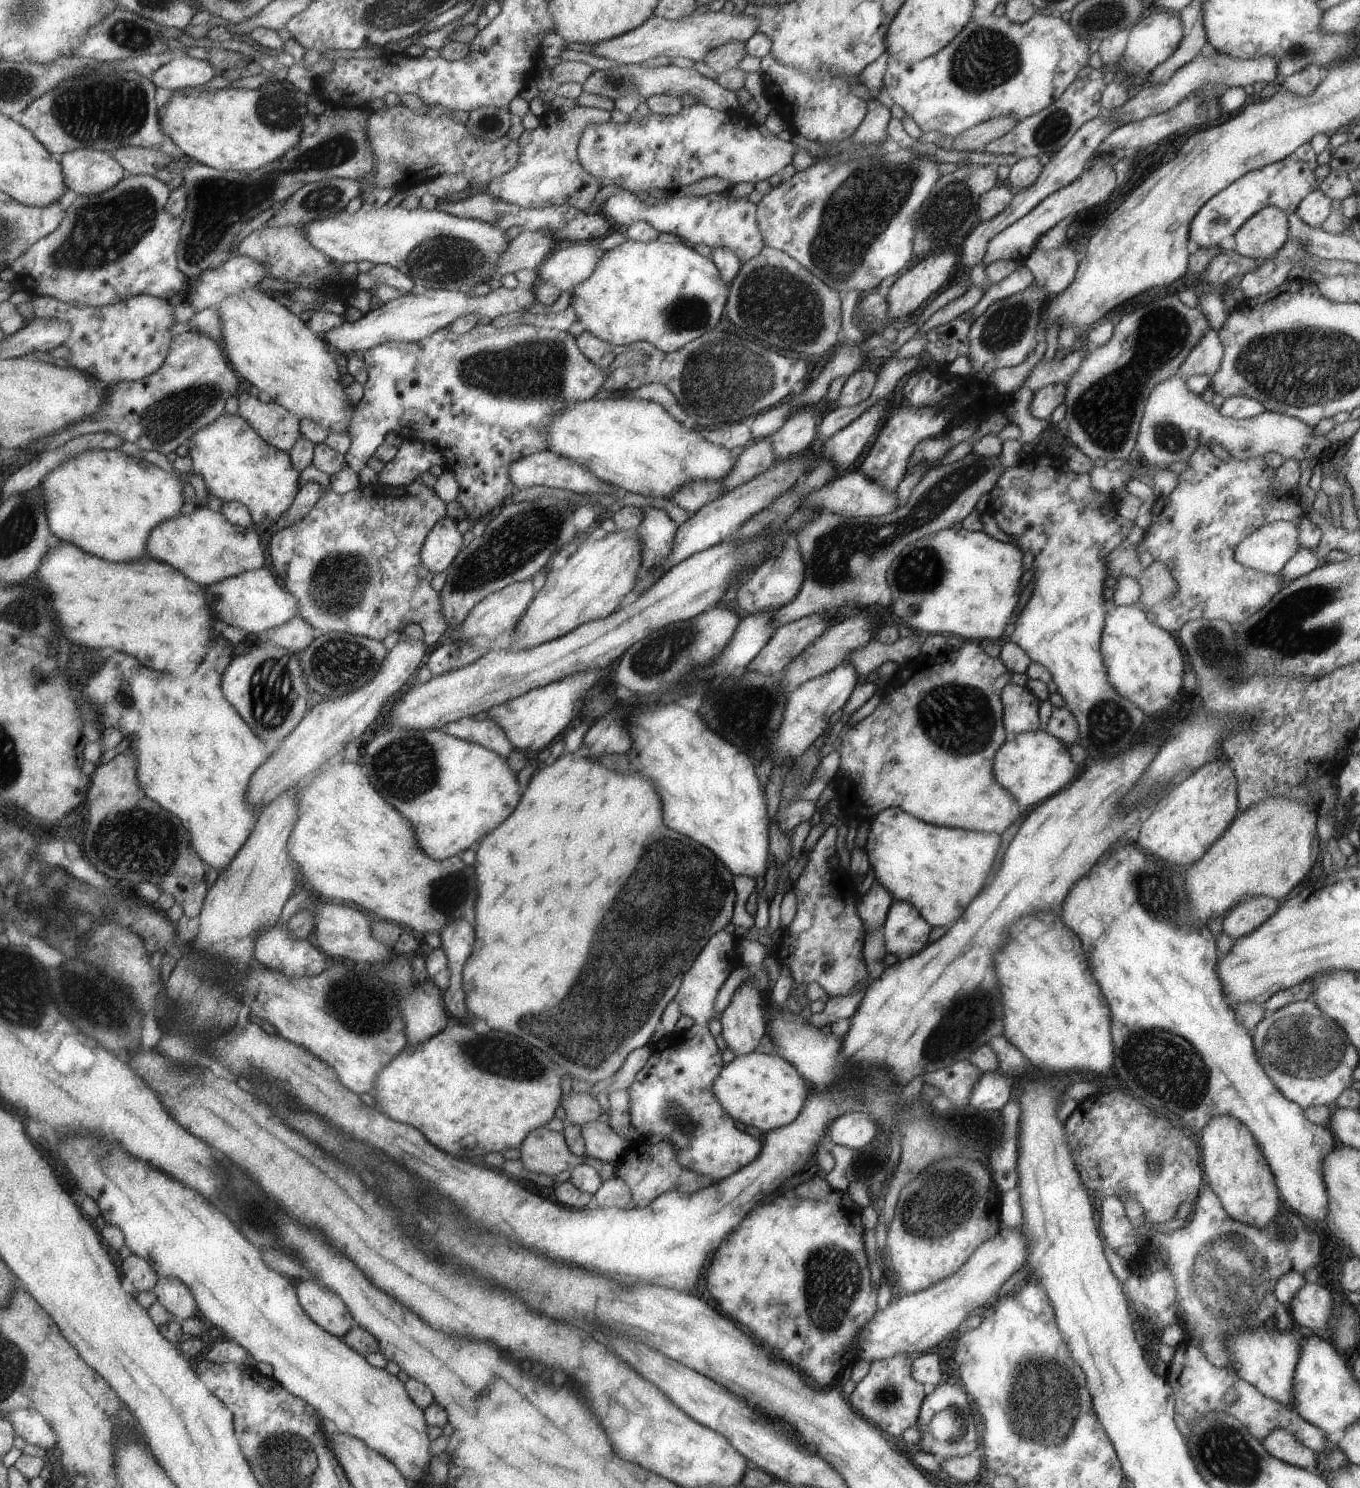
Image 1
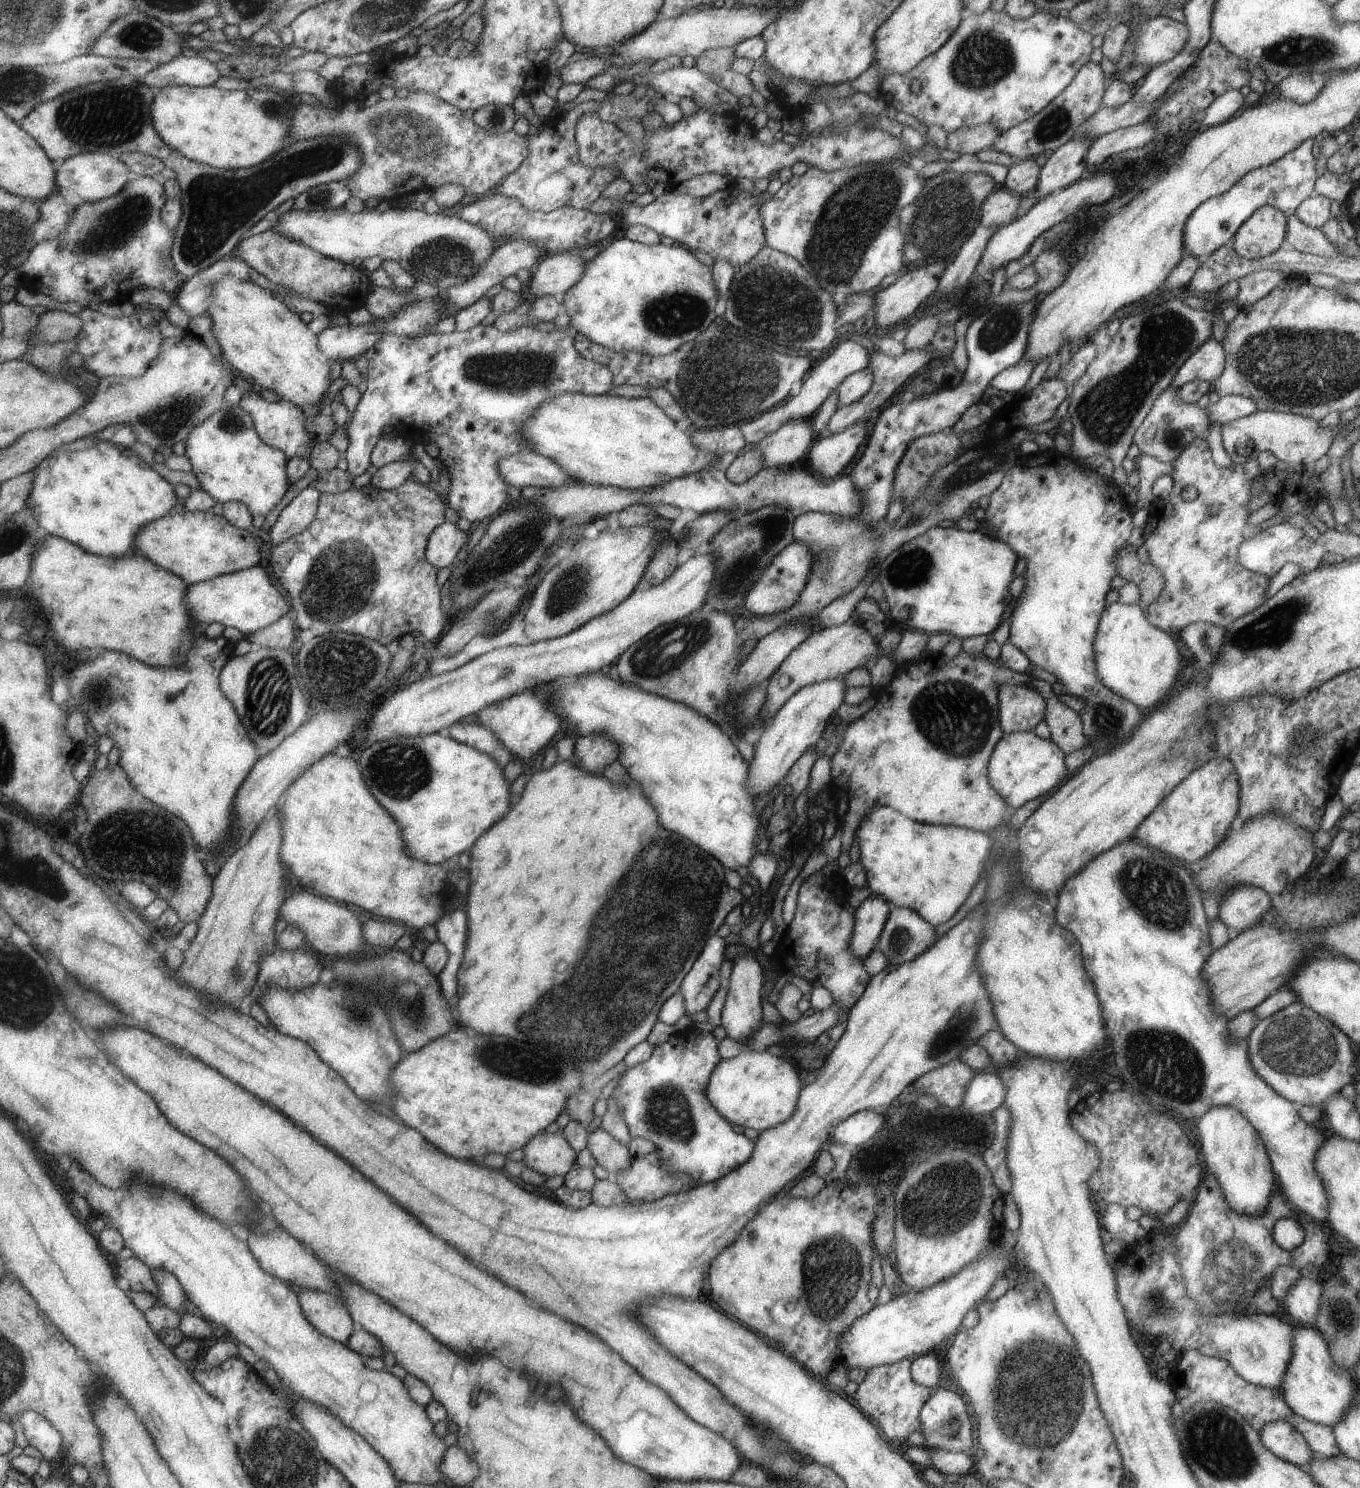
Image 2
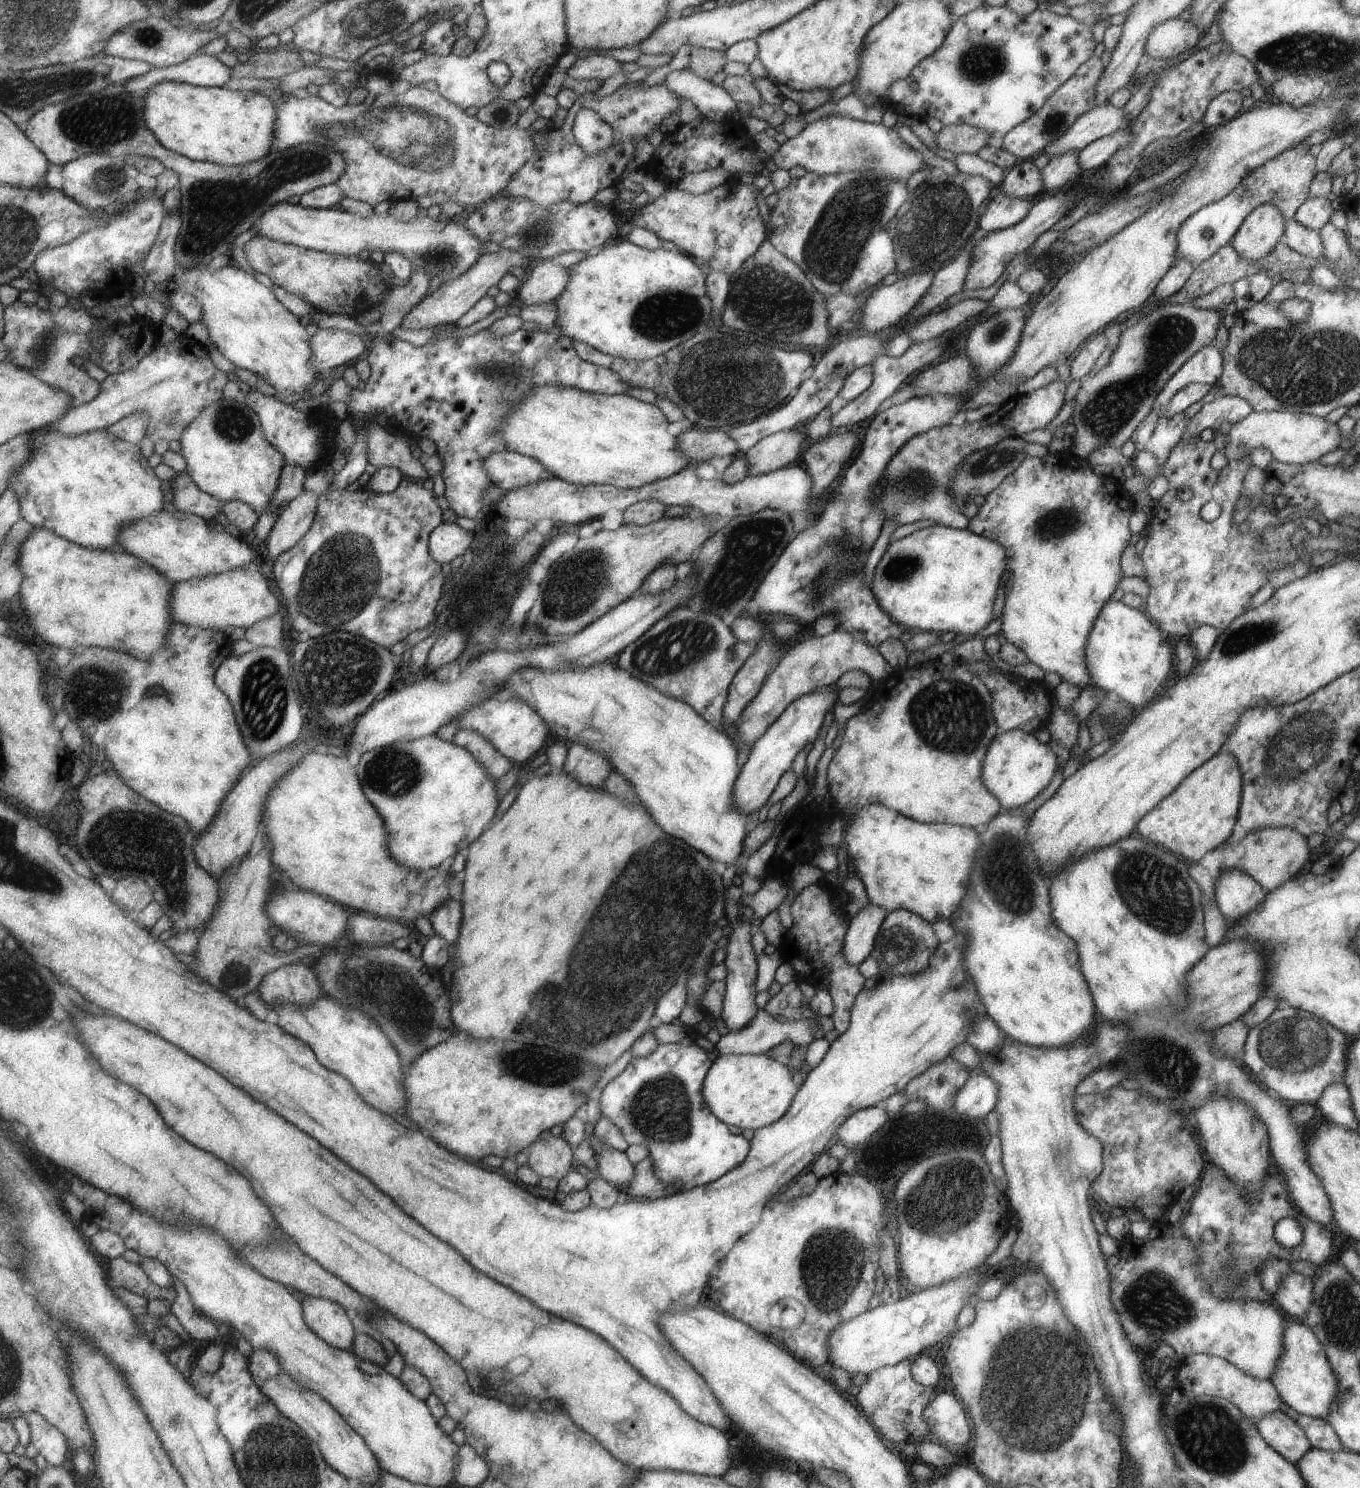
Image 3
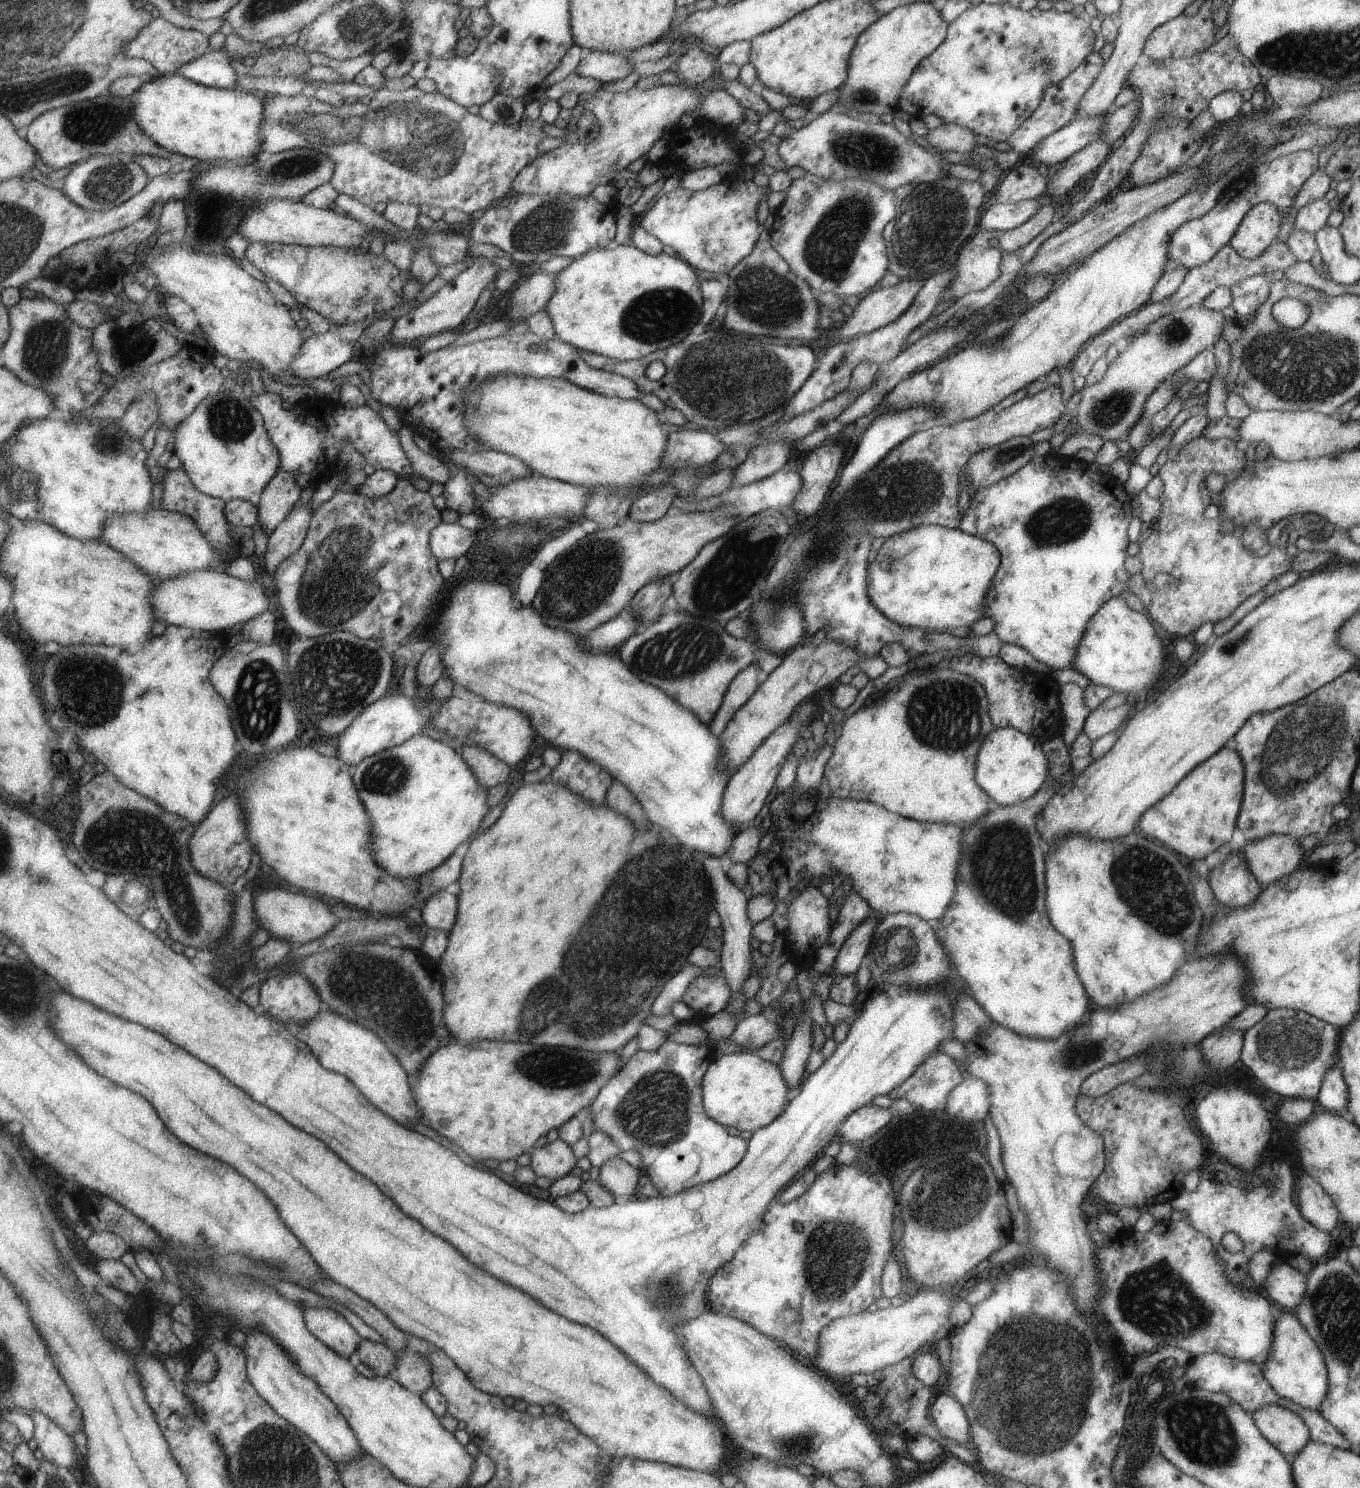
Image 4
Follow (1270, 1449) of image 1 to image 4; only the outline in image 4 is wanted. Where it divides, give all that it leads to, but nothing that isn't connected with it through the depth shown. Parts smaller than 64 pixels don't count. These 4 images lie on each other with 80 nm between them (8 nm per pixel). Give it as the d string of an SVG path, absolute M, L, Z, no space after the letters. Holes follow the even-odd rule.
M1265 1405L1250 1415L1265 1440L1286 1458L1299 1452L1310 1439L1301 1417L1282 1406Z

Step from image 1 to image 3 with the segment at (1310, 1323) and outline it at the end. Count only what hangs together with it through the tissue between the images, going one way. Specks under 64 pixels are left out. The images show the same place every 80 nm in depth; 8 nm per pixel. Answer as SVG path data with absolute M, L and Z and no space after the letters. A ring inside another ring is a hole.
M1289 1271L1279 1281L1273 1294L1274 1304L1293 1318L1301 1318L1308 1307L1311 1296L1312 1278Z

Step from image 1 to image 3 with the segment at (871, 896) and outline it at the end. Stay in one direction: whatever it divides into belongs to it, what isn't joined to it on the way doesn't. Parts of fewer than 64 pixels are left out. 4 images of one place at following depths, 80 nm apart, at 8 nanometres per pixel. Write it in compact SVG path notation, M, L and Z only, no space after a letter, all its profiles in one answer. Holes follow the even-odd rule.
M868 902L848 922L840 948L840 954L846 965L858 967L870 954L886 913L883 907L871 905Z

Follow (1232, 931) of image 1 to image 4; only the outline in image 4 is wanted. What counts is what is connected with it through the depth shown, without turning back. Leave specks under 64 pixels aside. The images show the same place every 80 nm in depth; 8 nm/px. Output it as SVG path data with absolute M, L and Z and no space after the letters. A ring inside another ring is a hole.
M1229 851L1223 860L1208 870L1208 885L1214 901L1229 908L1237 908L1253 902L1261 890L1239 851Z

